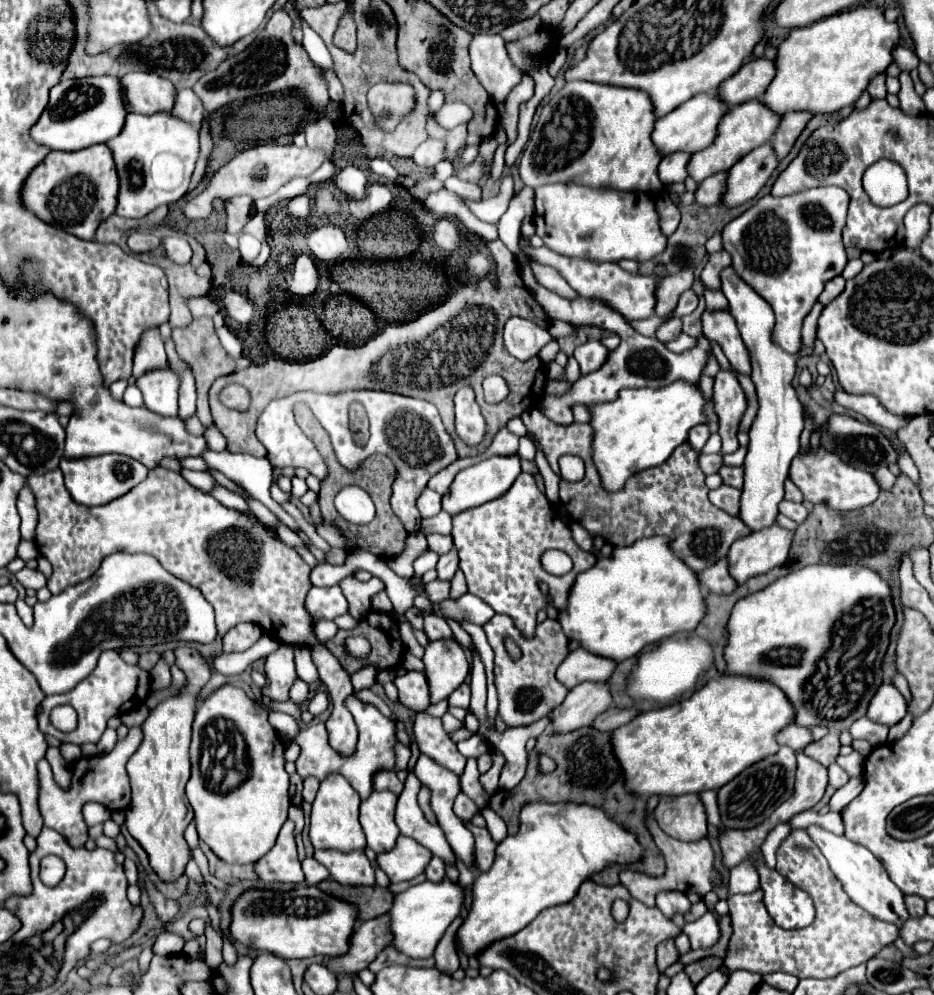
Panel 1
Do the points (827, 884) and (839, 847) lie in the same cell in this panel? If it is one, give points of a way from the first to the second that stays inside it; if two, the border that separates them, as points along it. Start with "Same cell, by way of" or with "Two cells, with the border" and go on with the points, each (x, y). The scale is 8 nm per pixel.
Two cells, with the border (806, 829), (808, 836), (814, 841), (819, 851), (825, 856), (825, 859), (828, 860), (832, 872), (842, 883), (846, 894), (860, 907)

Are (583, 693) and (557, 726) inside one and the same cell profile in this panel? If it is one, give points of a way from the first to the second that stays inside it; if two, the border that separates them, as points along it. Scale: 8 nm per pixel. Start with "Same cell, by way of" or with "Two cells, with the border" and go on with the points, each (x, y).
Same cell, by way of (576, 710)

